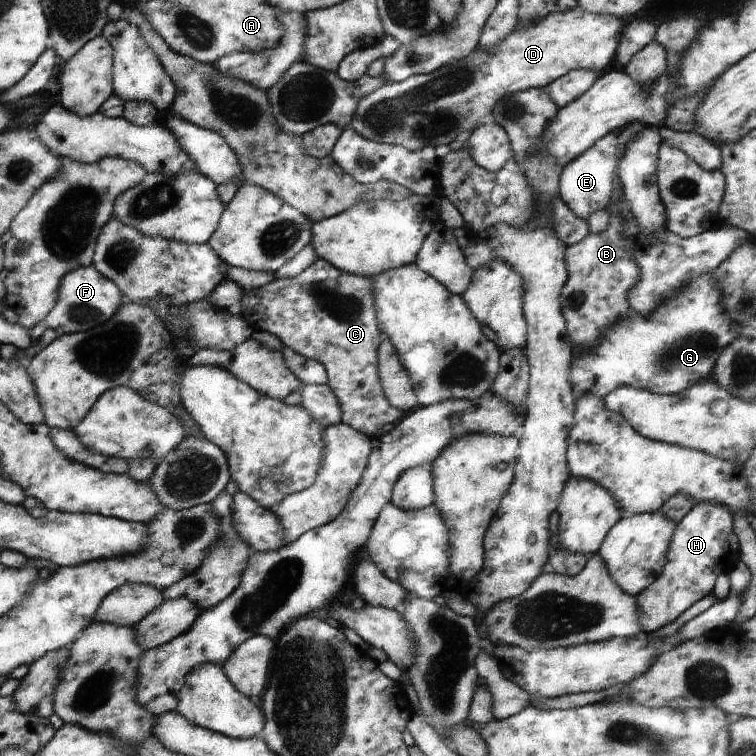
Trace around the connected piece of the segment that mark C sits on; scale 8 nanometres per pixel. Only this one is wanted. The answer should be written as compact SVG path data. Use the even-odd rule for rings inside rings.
M319 258L310 268L306 271L300 272L298 276L294 278L278 278L275 277L270 284L266 284L262 288L254 288L254 290L243 290L243 310L241 316L247 321L254 330L262 330L277 336L283 344L294 350L294 352L299 353L300 356L310 358L310 360L319 361L320 364L324 365L326 369L326 374L328 375L328 386L334 390L336 398L340 404L342 410L342 423L349 425L350 427L356 429L358 432L365 433L369 437L374 438L378 435L378 432L386 424L396 424L404 416L405 413L402 409L394 408L390 406L390 402L386 400L384 390L380 384L379 376L379 346L381 339L381 326L379 325L378 312L376 309L376 280L374 277L366 277L360 275L353 275L349 272L342 272L339 268L336 268L331 262L327 260L322 260Z

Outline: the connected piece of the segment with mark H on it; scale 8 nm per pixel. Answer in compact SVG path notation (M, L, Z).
M699 502L695 503L680 524L675 525L674 538L671 540L670 550L667 552L667 564L662 574L650 587L636 596L639 605L639 621L643 625L644 634L650 634L668 626L692 604L712 593L716 578L720 576L720 572L724 572L724 562L730 562L730 558L738 560L738 552L742 552L738 550L738 534L732 530L734 524L735 520L732 520L730 510L724 505Z

